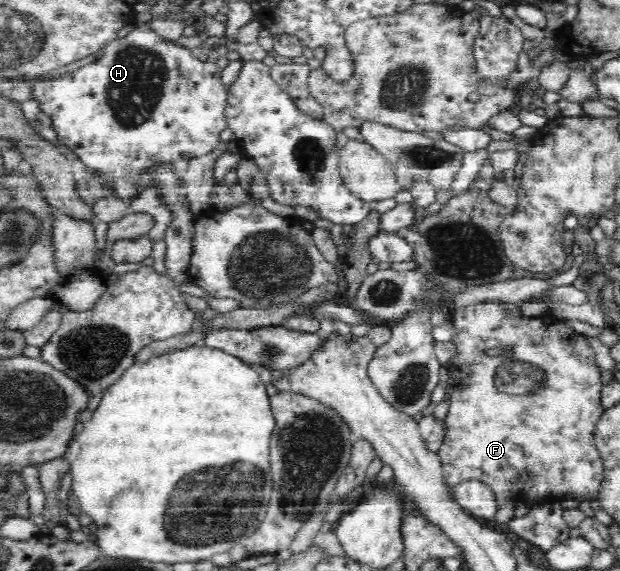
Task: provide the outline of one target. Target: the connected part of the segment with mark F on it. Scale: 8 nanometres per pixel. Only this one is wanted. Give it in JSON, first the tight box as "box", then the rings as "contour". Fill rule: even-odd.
{"box":[437,302,604,507],"contour":[[[482,302],[474,305],[467,305],[462,308],[449,310],[449,317],[453,321],[455,334],[451,341],[456,345],[456,355],[445,364],[448,370],[448,385],[446,387],[446,398],[450,401],[449,410],[443,419],[445,423],[444,439],[441,448],[437,451],[442,464],[444,481],[451,488],[461,482],[468,480],[483,481],[488,487],[493,489],[499,507],[506,504],[513,504],[519,500],[522,503],[534,505],[537,502],[547,500],[561,500],[566,504],[575,504],[581,501],[594,500],[601,486],[604,477],[604,466],[598,448],[594,447],[592,435],[596,423],[604,413],[602,407],[602,390],[604,385],[600,380],[602,370],[594,358],[594,350],[584,334],[578,334],[574,328],[568,326],[567,318],[556,317],[551,313],[529,318],[520,315],[510,315],[504,311],[499,302]],[[498,347],[509,347],[510,353],[503,356],[487,356],[484,351],[487,349],[498,349]]]}

